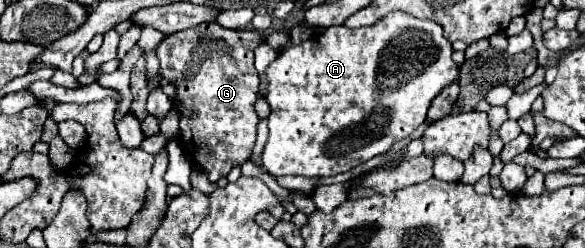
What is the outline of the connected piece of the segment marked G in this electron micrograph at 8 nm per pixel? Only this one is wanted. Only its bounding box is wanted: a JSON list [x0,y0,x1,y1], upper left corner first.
[158,24,262,182]

